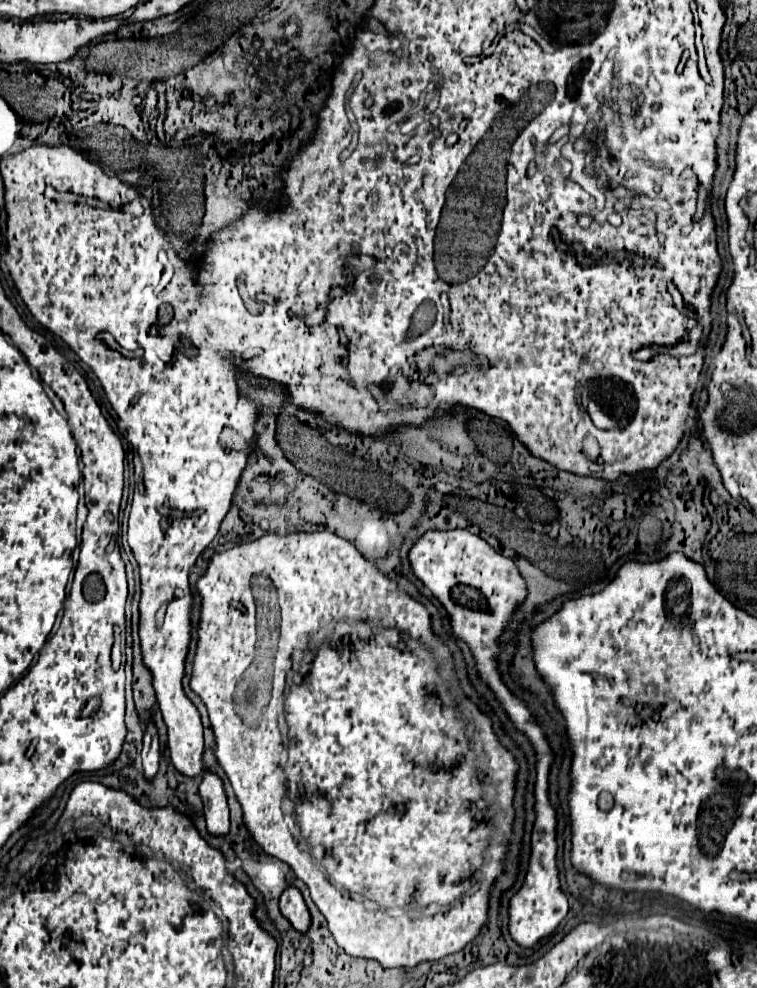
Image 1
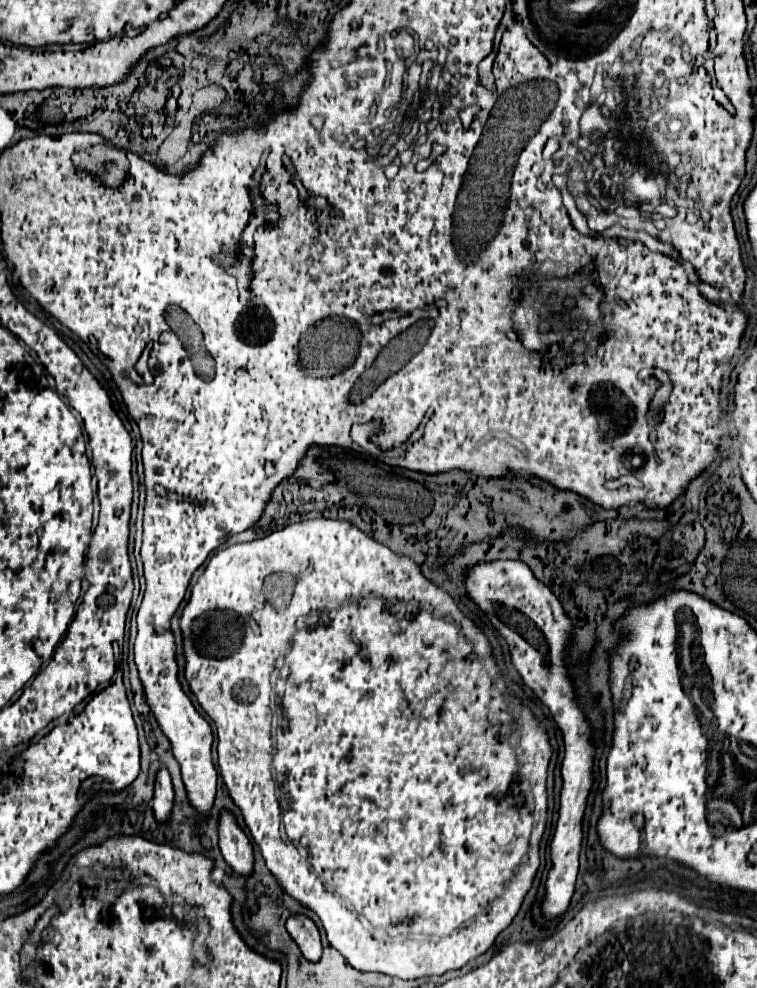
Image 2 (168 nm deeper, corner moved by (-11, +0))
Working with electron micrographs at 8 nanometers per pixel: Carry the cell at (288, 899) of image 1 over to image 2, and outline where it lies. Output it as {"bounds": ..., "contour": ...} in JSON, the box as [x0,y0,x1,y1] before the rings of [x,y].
{"bounds":[287,914,321,962],"contour":[[[293,914],[287,920],[287,930],[291,934],[291,938],[297,942],[297,946],[301,948],[303,956],[311,962],[317,962],[321,958],[321,938],[319,938],[319,930],[315,926],[315,922],[305,916],[305,914]]]}

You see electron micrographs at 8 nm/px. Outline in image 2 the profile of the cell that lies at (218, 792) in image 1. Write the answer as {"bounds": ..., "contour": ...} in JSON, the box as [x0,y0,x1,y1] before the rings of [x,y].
{"bounds":[217,810,253,876],"contour":[[[221,810],[217,832],[219,832],[219,848],[227,864],[233,868],[233,872],[249,876],[253,870],[253,850],[249,838],[239,828],[231,810]]]}

